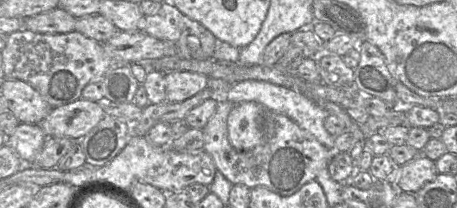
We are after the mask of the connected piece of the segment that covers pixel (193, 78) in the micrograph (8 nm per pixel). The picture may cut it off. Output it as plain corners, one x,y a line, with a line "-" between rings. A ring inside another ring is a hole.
191,71
165,73
166,101
184,101
208,86
209,77

